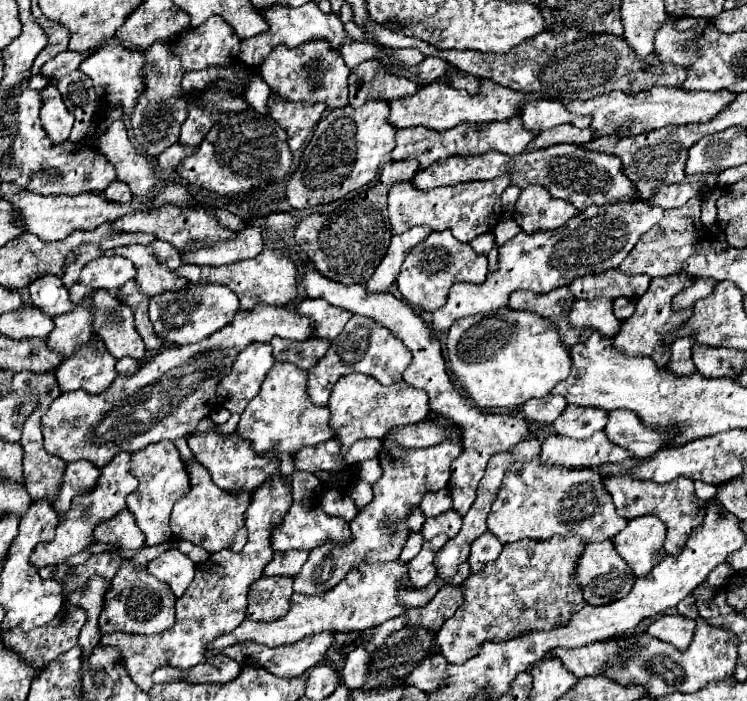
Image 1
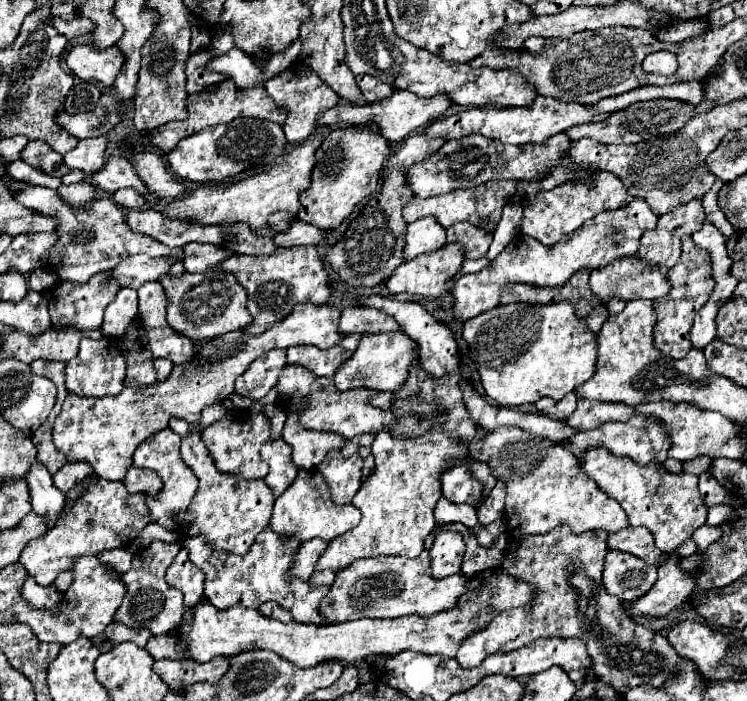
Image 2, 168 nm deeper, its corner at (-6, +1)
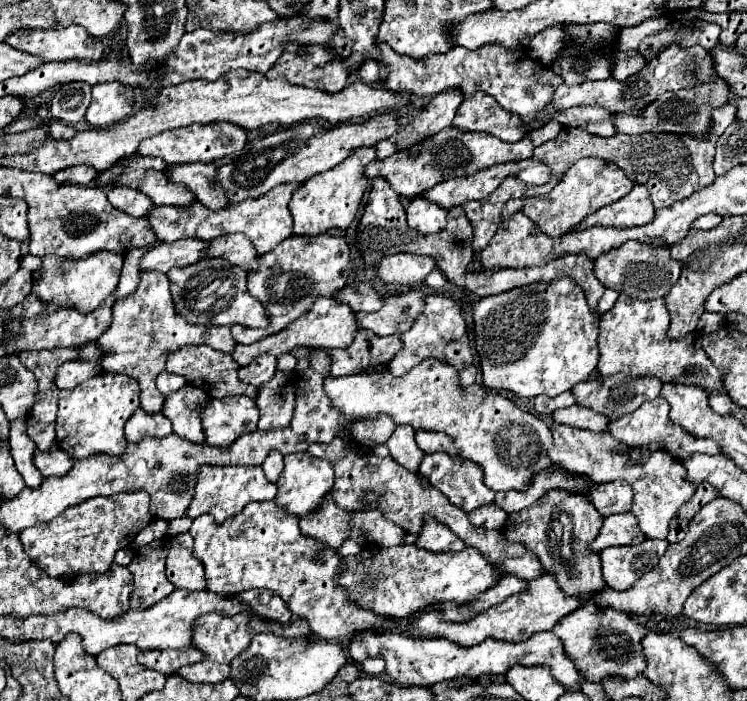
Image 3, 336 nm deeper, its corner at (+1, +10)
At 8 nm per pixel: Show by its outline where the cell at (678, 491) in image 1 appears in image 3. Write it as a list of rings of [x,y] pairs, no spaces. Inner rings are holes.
[[[551,424],[551,432],[553,448],[549,450],[549,458],[553,464],[559,464],[569,472],[587,474],[593,482],[625,480],[633,488],[631,512],[637,516],[639,528],[645,534],[645,538],[667,538],[669,522],[677,516],[679,508],[695,494],[695,486],[691,486],[691,482],[685,480],[687,468],[681,462],[677,462],[663,450],[651,452],[641,462],[631,462],[631,458],[627,458],[627,454],[617,448],[621,446],[619,440],[611,438],[611,434],[605,432],[587,432],[581,428],[559,424]]]

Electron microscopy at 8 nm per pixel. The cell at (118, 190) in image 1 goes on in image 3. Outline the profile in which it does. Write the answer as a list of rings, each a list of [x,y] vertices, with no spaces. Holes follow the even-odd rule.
[[[113,186],[107,192],[107,198],[115,208],[119,208],[131,216],[137,216],[137,218],[147,216],[149,208],[153,206],[151,200],[143,192],[129,188],[129,186]]]

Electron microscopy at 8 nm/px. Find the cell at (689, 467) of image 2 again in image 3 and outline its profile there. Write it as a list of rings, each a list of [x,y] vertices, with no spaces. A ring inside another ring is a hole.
[[[659,396],[651,402],[643,402],[643,406],[639,406],[633,414],[625,414],[623,418],[611,420],[607,424],[607,432],[611,432],[611,436],[623,444],[627,444],[629,448],[635,446],[647,446],[651,442],[659,442],[673,458],[677,458],[679,462],[685,462],[687,458],[691,458],[691,454],[701,452],[701,454],[719,454],[719,446],[713,440],[703,440],[703,438],[693,438],[691,434],[687,434],[681,426],[673,424],[669,420],[669,404]]]

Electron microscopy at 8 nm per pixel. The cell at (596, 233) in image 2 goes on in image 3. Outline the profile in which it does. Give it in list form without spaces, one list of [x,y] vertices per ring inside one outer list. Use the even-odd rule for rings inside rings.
[[[635,184],[633,190],[605,208],[599,208],[595,214],[589,214],[579,226],[573,230],[587,230],[591,226],[619,226],[619,228],[633,228],[651,222],[655,216],[655,208],[649,200],[649,192],[645,186]]]

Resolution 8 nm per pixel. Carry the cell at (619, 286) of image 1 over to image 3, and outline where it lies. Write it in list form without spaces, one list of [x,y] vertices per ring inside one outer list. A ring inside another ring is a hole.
[[[631,240],[615,250],[609,250],[607,254],[601,254],[599,258],[595,258],[593,272],[595,272],[595,278],[605,288],[623,292],[631,298],[653,300],[653,298],[663,298],[671,290],[671,286],[679,280],[681,262],[677,262],[669,256],[669,248],[655,248],[645,242]]]

